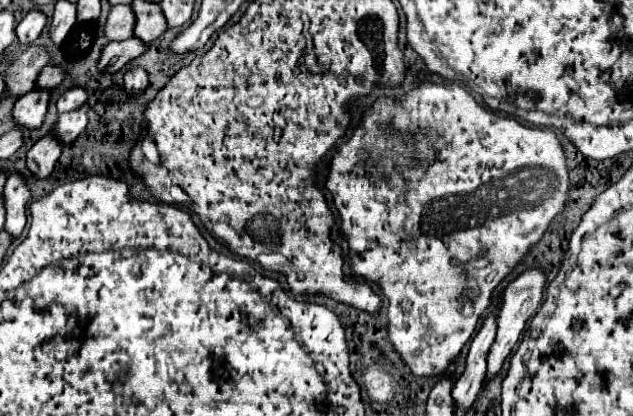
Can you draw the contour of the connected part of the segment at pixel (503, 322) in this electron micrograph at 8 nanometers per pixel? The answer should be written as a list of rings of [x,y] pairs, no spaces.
[[[533,268],[533,270],[527,270],[523,272],[519,278],[515,278],[513,282],[509,282],[509,286],[505,288],[503,292],[503,304],[499,308],[499,314],[497,314],[497,336],[489,348],[489,356],[487,356],[487,374],[485,374],[485,380],[483,380],[483,388],[487,386],[487,382],[495,376],[501,374],[503,370],[503,364],[505,364],[505,358],[509,356],[509,352],[513,350],[513,346],[517,344],[523,328],[525,328],[525,322],[537,312],[537,308],[541,306],[541,296],[543,296],[543,286],[545,286],[545,280],[547,280],[547,274],[545,270],[541,268]]]

